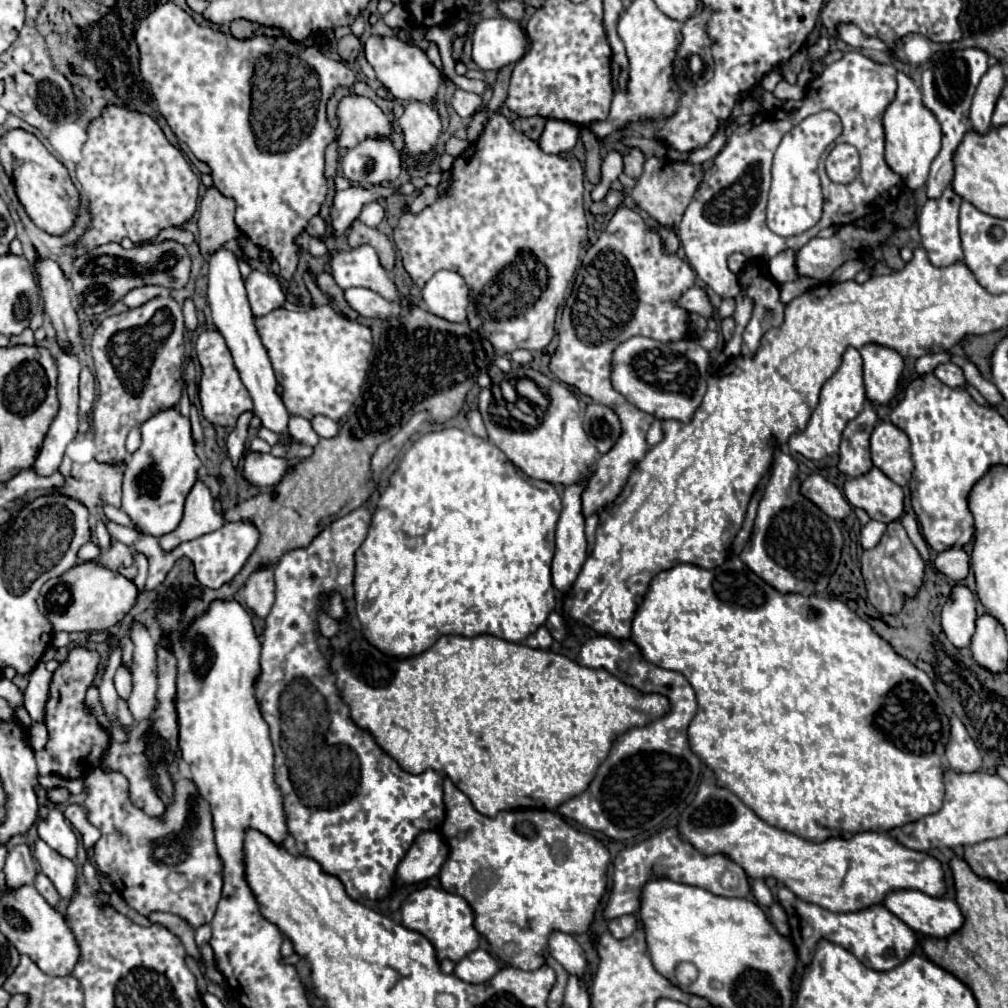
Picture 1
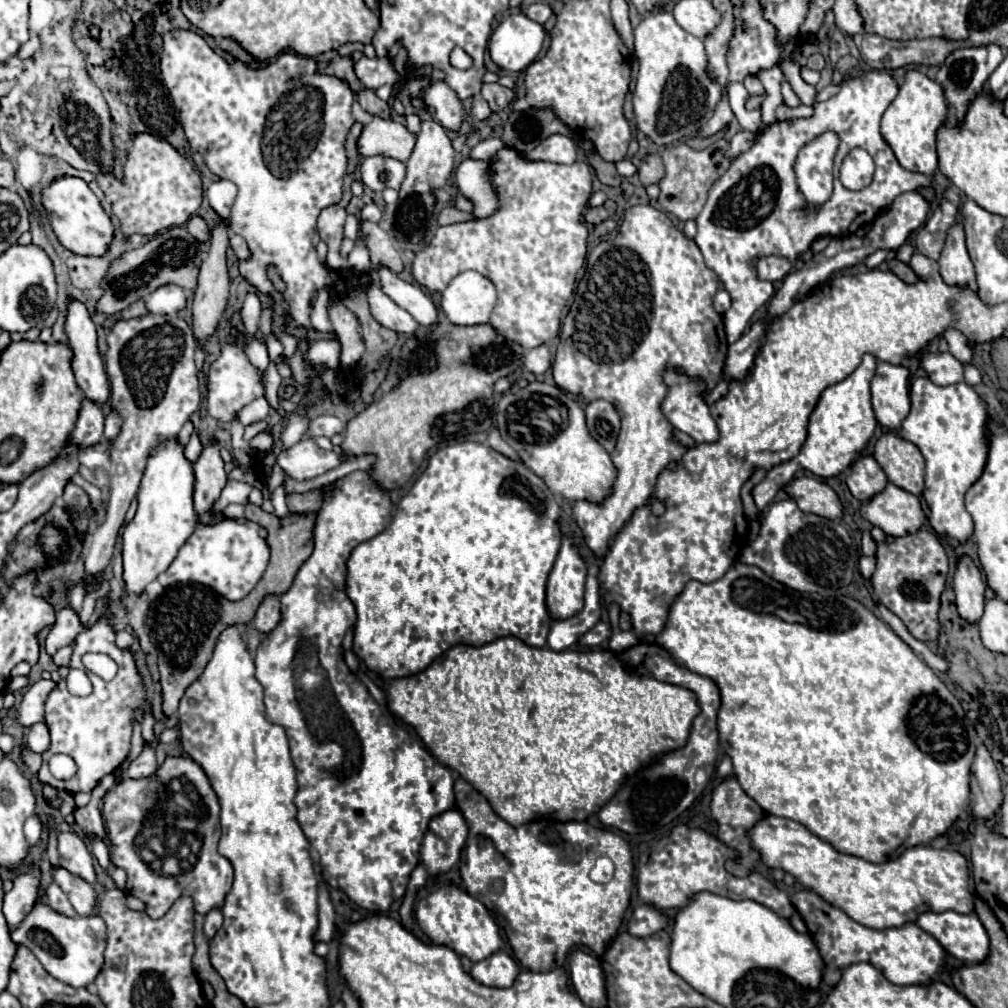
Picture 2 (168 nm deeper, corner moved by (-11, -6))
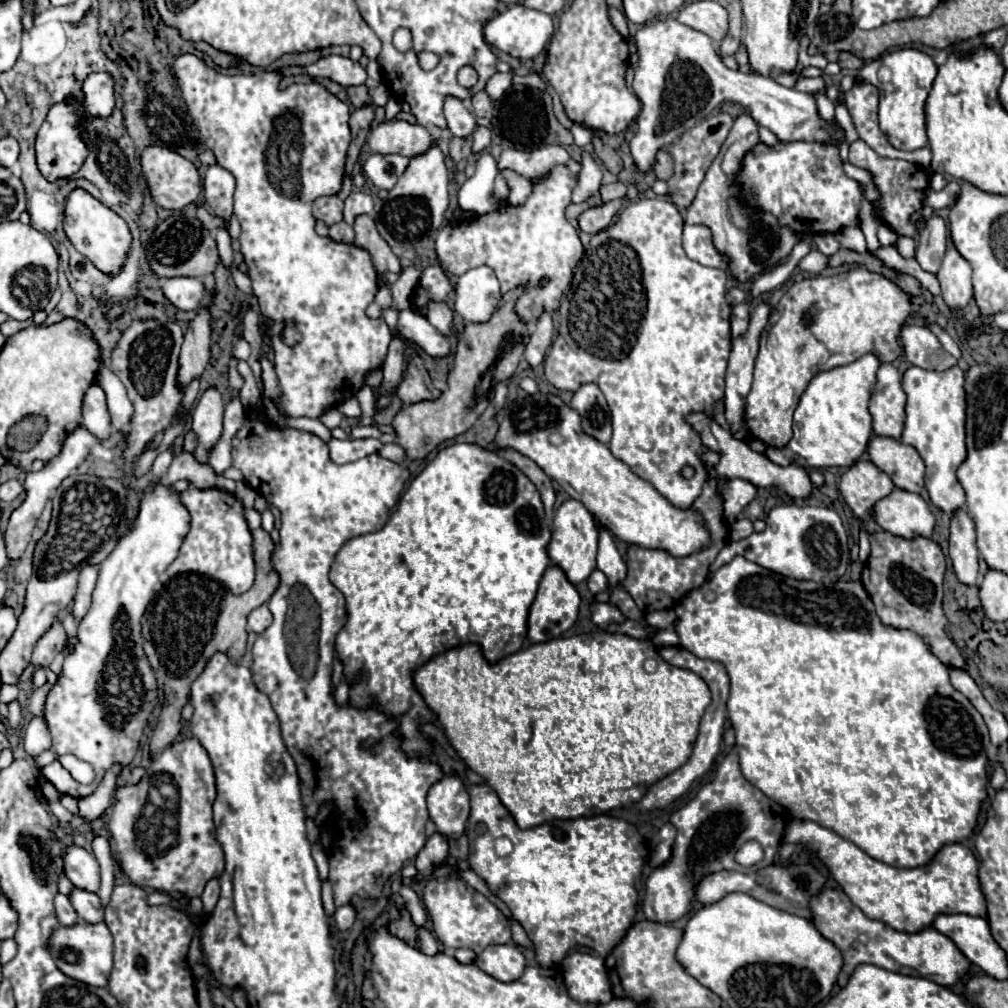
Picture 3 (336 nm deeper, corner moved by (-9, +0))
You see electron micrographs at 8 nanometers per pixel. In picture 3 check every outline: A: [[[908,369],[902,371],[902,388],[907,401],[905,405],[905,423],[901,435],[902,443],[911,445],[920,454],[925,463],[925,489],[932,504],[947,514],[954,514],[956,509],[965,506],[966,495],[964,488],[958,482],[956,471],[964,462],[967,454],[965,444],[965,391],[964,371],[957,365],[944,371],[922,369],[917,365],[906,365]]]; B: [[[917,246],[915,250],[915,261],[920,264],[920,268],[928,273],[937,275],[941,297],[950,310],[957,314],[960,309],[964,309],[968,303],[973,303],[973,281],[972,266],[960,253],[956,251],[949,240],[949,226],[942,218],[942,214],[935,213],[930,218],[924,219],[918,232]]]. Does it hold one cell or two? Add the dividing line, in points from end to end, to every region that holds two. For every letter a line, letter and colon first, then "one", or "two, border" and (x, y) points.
A: one
B: two, border (949, 242), (944, 251), (937, 274)

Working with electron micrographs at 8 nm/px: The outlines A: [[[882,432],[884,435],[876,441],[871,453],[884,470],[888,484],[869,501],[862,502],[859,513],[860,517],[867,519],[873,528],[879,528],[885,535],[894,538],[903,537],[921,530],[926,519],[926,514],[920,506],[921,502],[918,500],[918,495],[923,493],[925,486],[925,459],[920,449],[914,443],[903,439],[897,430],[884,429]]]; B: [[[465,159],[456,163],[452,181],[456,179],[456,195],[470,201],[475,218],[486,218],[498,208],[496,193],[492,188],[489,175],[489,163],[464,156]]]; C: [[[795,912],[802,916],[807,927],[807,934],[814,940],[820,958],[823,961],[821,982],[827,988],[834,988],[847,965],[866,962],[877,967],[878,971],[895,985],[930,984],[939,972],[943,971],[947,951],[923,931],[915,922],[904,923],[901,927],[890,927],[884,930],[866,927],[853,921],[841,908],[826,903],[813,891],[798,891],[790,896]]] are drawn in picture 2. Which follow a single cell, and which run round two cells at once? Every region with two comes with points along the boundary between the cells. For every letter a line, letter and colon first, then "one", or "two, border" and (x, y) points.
A: two, border (888, 482), (904, 488), (917, 496)
B: one
C: one

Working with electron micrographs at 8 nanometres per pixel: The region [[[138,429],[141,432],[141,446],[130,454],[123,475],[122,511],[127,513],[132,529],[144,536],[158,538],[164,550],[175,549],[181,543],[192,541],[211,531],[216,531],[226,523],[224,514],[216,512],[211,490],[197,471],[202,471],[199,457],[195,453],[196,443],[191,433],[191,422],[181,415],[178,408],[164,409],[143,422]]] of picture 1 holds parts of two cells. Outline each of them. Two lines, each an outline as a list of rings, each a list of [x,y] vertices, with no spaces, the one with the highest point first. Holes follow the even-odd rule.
[[[178,408],[159,411],[138,426],[138,429],[141,432],[141,446],[135,453],[130,454],[130,460],[125,467],[121,508],[131,519],[132,529],[144,536],[161,538],[162,535],[173,532],[181,523],[186,497],[200,476],[197,471],[202,471],[202,468],[199,457],[195,453],[196,443],[193,441],[190,419],[181,415]]]
[[[199,476],[186,497],[181,523],[173,532],[158,538],[162,549],[175,549],[175,546],[181,543],[192,541],[222,527],[226,520],[224,514],[216,512],[215,507],[213,507],[215,501],[216,498],[213,497],[203,477]]]

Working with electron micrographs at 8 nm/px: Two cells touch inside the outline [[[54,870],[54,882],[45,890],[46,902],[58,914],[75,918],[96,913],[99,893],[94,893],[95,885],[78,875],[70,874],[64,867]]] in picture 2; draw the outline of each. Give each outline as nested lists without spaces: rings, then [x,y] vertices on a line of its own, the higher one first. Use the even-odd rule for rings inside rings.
[[[57,866],[54,870],[54,882],[62,888],[77,916],[91,916],[96,913],[99,893],[94,893],[95,885],[86,882],[78,875],[70,874],[64,867]]]
[[[56,882],[50,883],[50,886],[45,890],[46,902],[58,914],[66,915],[66,917],[75,918],[77,916],[76,910],[71,906],[67,895],[62,891],[62,888]]]

